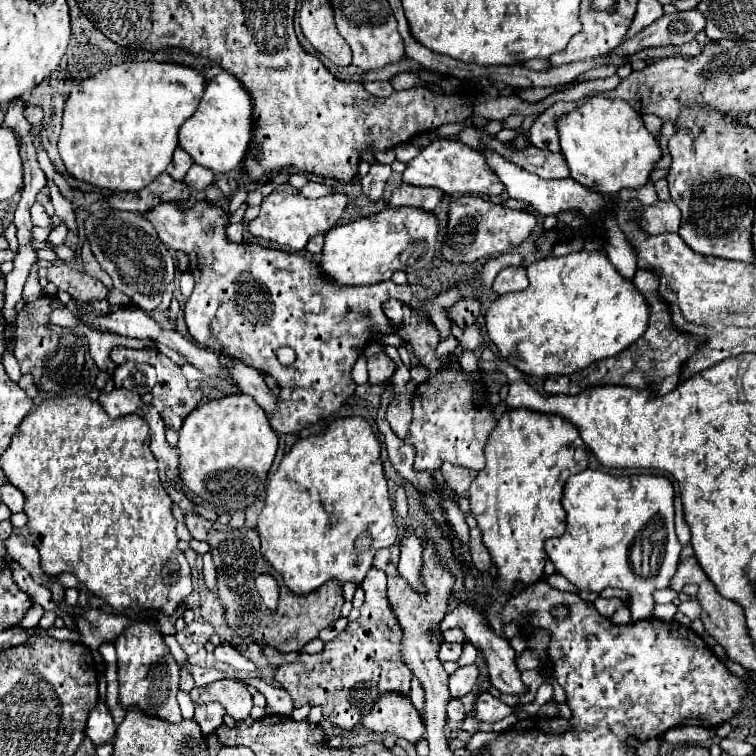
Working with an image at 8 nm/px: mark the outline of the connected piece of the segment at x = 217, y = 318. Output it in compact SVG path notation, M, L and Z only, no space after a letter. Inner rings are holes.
M198 201L188 209L178 203L158 203L158 207L146 211L144 217L150 219L158 239L162 239L166 247L184 251L190 257L190 273L196 279L196 287L184 305L184 317L198 347L234 357L278 381L278 409L270 415L270 425L278 433L298 433L318 419L336 413L356 389L350 369L358 359L358 347L370 341L372 331L394 333L390 331L382 305L388 299L400 299L404 303L410 303L412 299L408 285L396 285L390 281L378 283L378 287L338 287L334 281L326 279L316 261L300 253L266 249L258 243L232 243L226 237L226 227L230 225L228 213L210 201ZM280 347L292 347L296 351L292 367L282 367L276 359Z

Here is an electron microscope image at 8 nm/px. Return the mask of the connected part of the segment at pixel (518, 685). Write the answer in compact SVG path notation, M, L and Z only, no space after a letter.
M466 603L458 605L452 613L448 613L448 615L442 619L440 631L452 629L452 627L460 627L460 629L466 633L468 641L470 641L474 647L478 647L478 649L484 651L484 659L488 661L488 669L490 669L490 683L492 683L500 693L518 695L518 697L522 697L522 695L528 693L528 687L522 683L520 671L518 671L518 667L516 667L516 663L514 663L514 659L516 659L514 649L510 647L510 643L508 643L506 639L498 637L498 635L486 625L484 617L482 617L478 611L474 611L474 609L472 609L470 605L466 605Z

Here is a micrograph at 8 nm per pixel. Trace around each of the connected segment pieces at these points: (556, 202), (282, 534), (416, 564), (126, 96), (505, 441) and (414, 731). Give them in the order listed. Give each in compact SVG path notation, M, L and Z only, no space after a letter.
M484 149L486 153L486 161L488 165L496 171L496 175L500 177L500 181L504 183L506 191L510 193L510 197L514 199L520 199L520 201L528 201L538 213L542 215L560 215L564 211L572 211L572 209L582 209L588 217L594 217L594 215L600 215L604 209L606 209L606 203L604 203L604 197L598 195L598 193L592 193L588 191L586 187L578 185L574 179L558 179L558 181L546 181L546 179L540 179L538 175L532 175L528 171L524 171L522 167L506 161L504 157L500 157L496 151L490 151L490 149Z
M338 417L330 421L320 433L298 439L290 453L280 461L278 471L272 475L266 489L264 511L258 517L258 533L262 541L264 559L284 577L290 591L304 595L328 579L362 583L372 567L374 553L356 553L354 541L360 533L368 531L374 537L372 551L394 545L398 537L398 519L392 511L392 501L386 487L384 467L380 459L380 441L368 421L362 417Z
M410 527L402 529L402 553L400 553L400 563L398 563L398 573L410 581L412 589L418 591L420 595L426 595L426 587L422 587L422 541L412 533Z
M128 61L82 79L64 105L60 157L76 179L112 191L140 191L166 171L178 147L180 125L194 115L206 79L192 67Z
M526 407L504 411L504 415L496 421L494 431L490 433L490 441L486 441L484 447L486 467L476 475L470 485L470 511L478 521L482 541L498 567L498 587L502 591L512 591L514 581L532 585L542 577L546 563L544 541L548 537L560 537L566 527L566 513L562 507L566 479L588 467L588 449L586 443L582 443L578 427L574 427L568 419L562 419L562 415L540 413Z
M382 695L362 725L376 733L390 733L416 743L424 735L422 715L406 695Z

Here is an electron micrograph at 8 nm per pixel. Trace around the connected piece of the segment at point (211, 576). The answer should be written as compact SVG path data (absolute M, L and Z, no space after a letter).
M206 553L204 555L204 569L202 569L202 575L204 575L204 581L208 585L208 589L216 589L216 567L214 567L214 561L212 561L212 555Z

